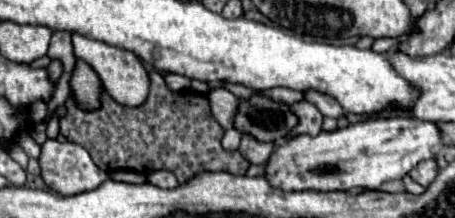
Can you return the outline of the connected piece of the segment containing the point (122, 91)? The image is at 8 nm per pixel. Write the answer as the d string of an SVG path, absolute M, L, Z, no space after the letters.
M74 34L72 36L72 44L74 44L74 56L86 60L98 72L98 76L104 82L106 92L118 104L124 104L124 106L134 108L134 106L140 106L146 100L148 90L150 90L150 76L148 76L148 70L144 68L142 60L136 54L132 54L128 50L120 50L116 46L110 46L106 42L98 42L98 40L92 40L92 38L84 38L80 34Z

